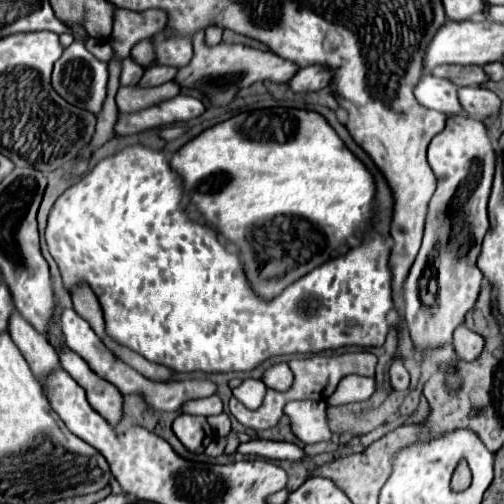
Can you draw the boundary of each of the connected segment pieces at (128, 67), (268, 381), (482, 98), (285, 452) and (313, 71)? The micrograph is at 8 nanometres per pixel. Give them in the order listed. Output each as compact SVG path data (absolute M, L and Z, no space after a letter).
M130 56L122 60L122 80L120 80L120 86L132 86L136 84L140 78L142 78L144 70L142 66L138 66Z
M280 362L280 364L274 364L270 366L264 376L262 376L262 382L268 386L268 388L274 388L274 390L288 390L292 386L292 370L286 362Z
M466 86L466 88L458 88L456 90L458 100L462 104L462 108L472 116L472 118L486 118L498 112L500 108L500 98L480 86Z
M252 440L252 442L240 443L237 452L270 460L292 460L292 462L298 462L306 456L304 450L292 442L272 442L272 440Z
M308 66L308 68L300 68L288 80L288 86L292 92L316 92L326 88L328 82L330 82L330 70L322 66Z

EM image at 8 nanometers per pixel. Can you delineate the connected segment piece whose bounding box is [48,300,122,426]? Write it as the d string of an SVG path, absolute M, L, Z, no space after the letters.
M56 300L54 302L54 312L52 312L52 318L50 318L50 328L48 328L48 340L56 348L62 368L86 390L90 406L96 412L100 412L106 420L110 420L110 424L116 426L122 418L122 394L114 384L100 378L86 364L86 360L82 356L78 356L72 348L68 348L68 344L64 342L62 326L60 326L60 314L62 314L60 302Z

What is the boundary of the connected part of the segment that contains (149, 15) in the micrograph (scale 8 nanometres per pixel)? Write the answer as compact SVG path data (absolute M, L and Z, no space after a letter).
M114 8L114 28L110 36L110 44L116 50L118 58L130 54L132 46L140 40L146 40L160 32L166 26L166 12L146 10L146 12L128 12L122 8Z

